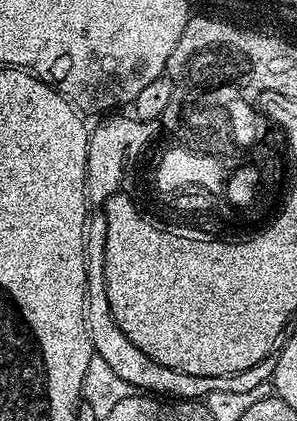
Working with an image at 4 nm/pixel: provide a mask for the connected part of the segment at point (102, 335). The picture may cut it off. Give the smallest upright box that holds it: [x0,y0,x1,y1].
[84,217,276,401]

